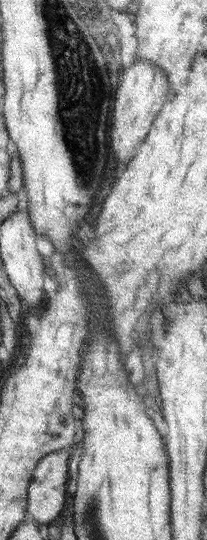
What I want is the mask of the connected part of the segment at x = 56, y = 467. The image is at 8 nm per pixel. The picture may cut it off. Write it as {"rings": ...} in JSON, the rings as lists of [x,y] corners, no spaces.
{"rings":[[[65,448],[45,456],[39,462],[29,490],[29,514],[41,522],[49,524],[57,520],[67,502],[67,482],[69,482],[69,460],[75,448]]]}

